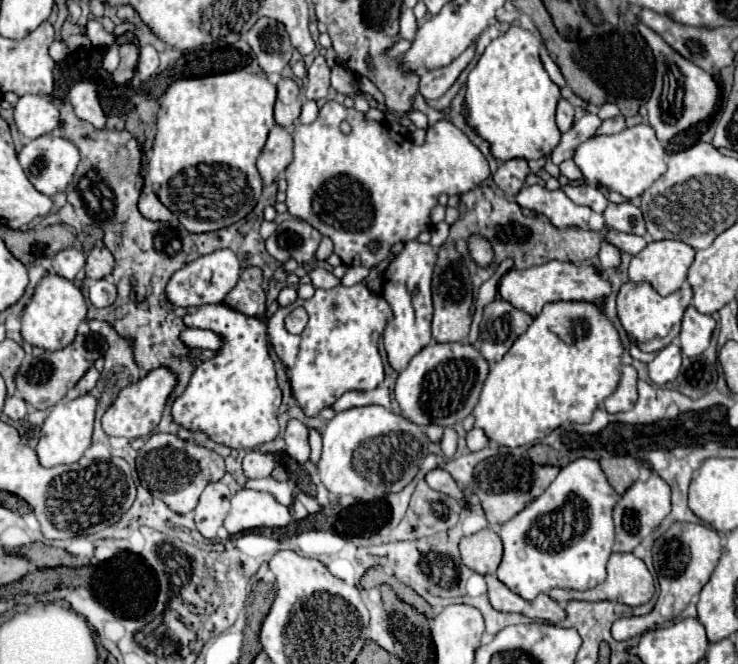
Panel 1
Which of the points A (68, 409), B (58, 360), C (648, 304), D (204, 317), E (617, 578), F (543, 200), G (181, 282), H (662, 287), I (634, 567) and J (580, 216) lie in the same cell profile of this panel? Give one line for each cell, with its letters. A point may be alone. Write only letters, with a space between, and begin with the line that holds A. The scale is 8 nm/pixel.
A
B
C
D
E I
F J
G
H

